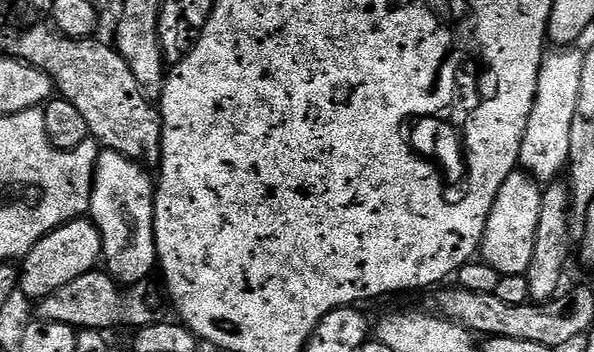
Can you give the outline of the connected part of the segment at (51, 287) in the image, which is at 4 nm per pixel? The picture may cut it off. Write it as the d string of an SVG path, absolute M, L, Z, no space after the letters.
M87 217L75 218L73 222L59 226L57 230L50 231L45 238L38 240L38 244L34 244L32 251L22 259L22 265L19 267L19 293L24 293L33 300L50 296L58 292L58 288L66 288L70 280L78 280L78 276L97 269L103 252L102 240L96 225Z

